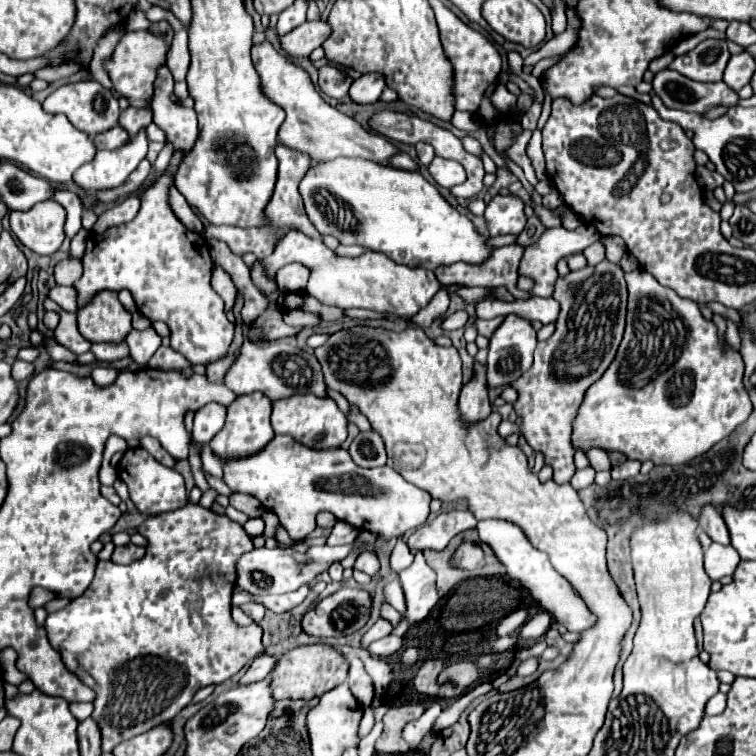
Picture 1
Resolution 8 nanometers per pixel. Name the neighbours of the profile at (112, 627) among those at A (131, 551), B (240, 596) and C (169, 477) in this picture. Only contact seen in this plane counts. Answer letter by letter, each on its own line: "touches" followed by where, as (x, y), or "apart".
A: touches (129, 563)
B: touches (231, 596)
C: touches (168, 511)

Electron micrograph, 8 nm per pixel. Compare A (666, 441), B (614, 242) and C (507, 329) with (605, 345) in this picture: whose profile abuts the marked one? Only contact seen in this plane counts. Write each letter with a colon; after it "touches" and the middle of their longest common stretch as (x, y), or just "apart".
A: touches (598, 379)
B: touches (612, 261)
C: touches (530, 366)

